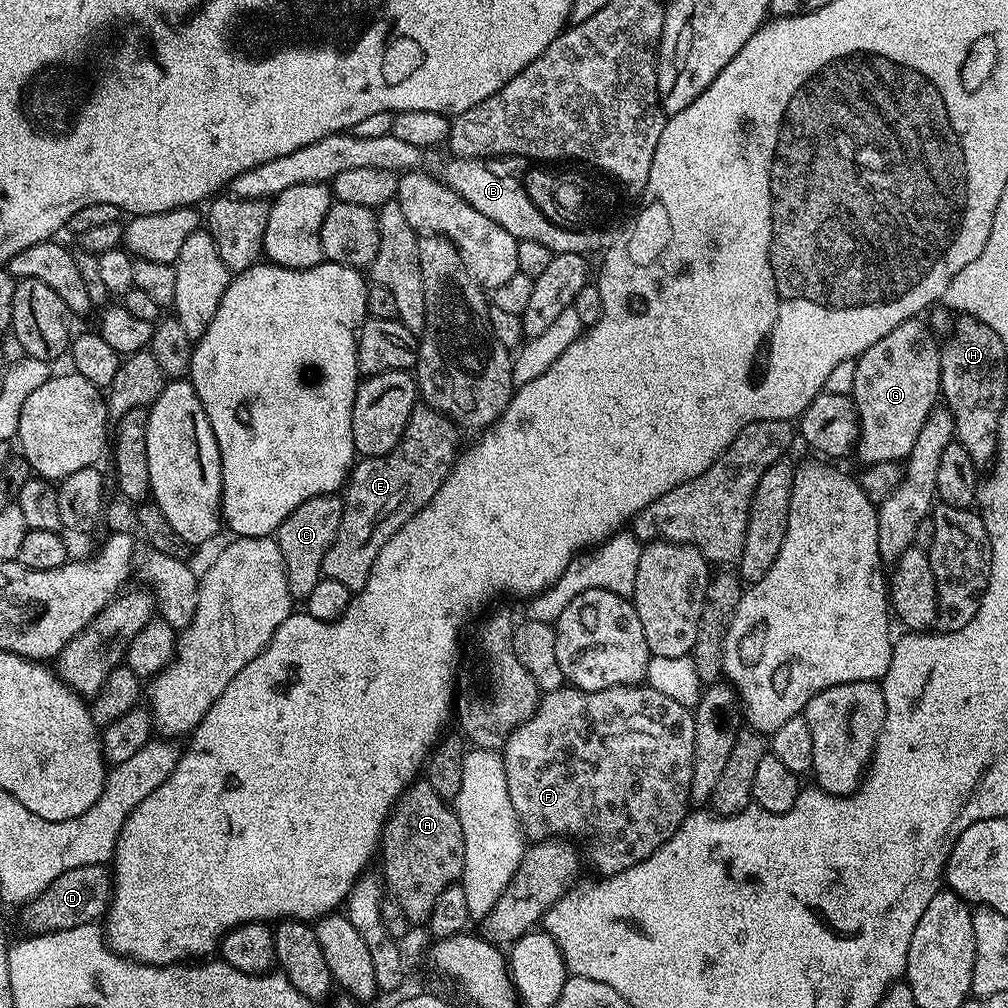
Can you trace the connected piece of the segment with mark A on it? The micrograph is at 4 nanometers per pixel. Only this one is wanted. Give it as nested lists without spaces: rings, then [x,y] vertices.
[[[427,782],[409,784],[388,814],[378,852],[384,855],[382,884],[387,895],[402,906],[409,925],[423,925],[432,915],[434,902],[464,875],[466,846],[455,807],[439,797]]]

